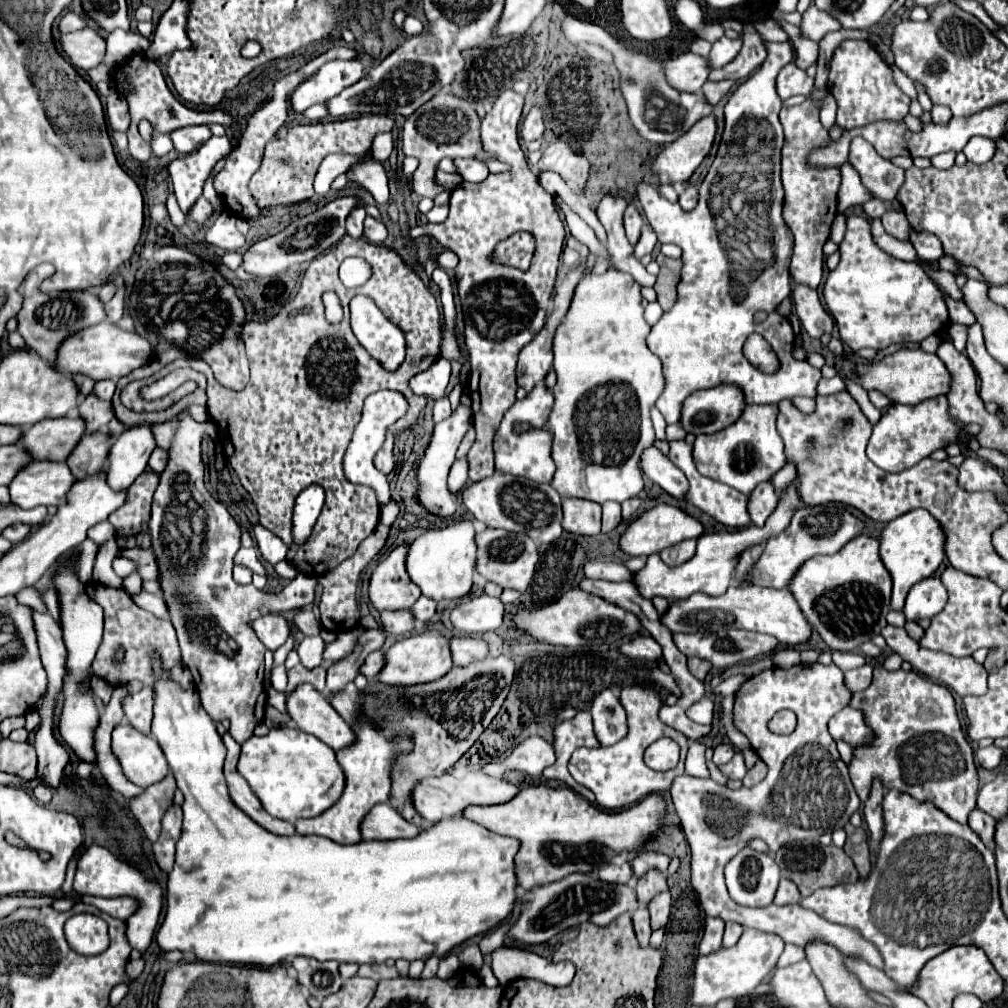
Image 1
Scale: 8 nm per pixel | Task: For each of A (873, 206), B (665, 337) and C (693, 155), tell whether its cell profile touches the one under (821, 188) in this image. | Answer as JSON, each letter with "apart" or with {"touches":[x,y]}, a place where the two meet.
{"A":"apart","B":{"touches":[783,195]},"C":"apart"}

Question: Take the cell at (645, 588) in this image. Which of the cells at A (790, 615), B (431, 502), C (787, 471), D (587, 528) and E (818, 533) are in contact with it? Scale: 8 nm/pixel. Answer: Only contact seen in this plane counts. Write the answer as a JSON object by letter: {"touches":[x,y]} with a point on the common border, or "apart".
{"A":{"touches":[702,593]},"B":"apart","C":{"touches":[785,489]},"D":"apart","E":{"touches":[784,528]}}

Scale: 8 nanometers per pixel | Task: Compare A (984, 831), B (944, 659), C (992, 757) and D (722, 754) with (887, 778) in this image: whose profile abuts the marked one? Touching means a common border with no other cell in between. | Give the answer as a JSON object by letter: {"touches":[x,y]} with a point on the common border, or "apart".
{"A":{"touches":[968,815]},"B":{"touches":[930,679]},"C":{"touches":[974,760]},"D":"apart"}

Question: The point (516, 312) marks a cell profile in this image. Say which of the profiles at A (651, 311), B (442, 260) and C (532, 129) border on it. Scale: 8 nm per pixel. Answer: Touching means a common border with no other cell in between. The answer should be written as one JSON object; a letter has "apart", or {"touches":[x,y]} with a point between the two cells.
{"A":"apart","B":{"touches":[454,253]},"C":{"touches":[518,134]}}

